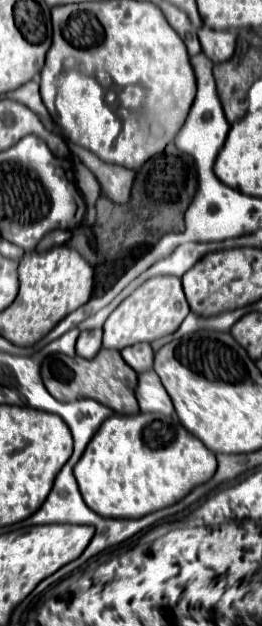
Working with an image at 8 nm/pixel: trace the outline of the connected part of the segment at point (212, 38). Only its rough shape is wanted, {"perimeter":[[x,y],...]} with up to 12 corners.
{"perimeter":[[201,27],[201,51],[213,63],[231,59],[233,33]]}

